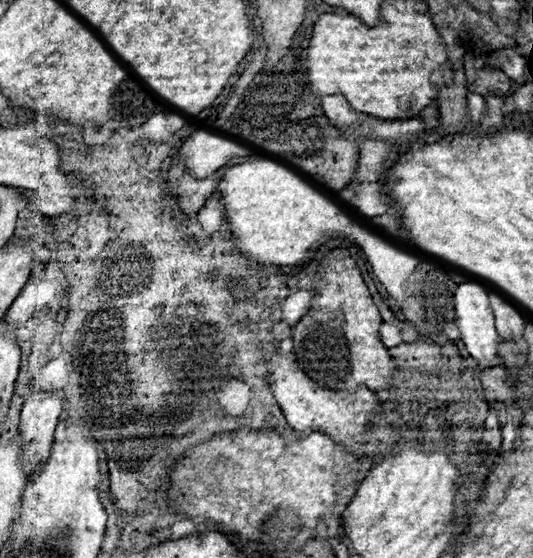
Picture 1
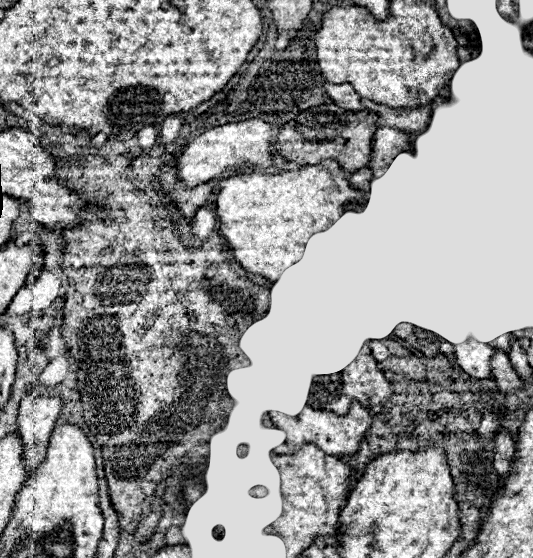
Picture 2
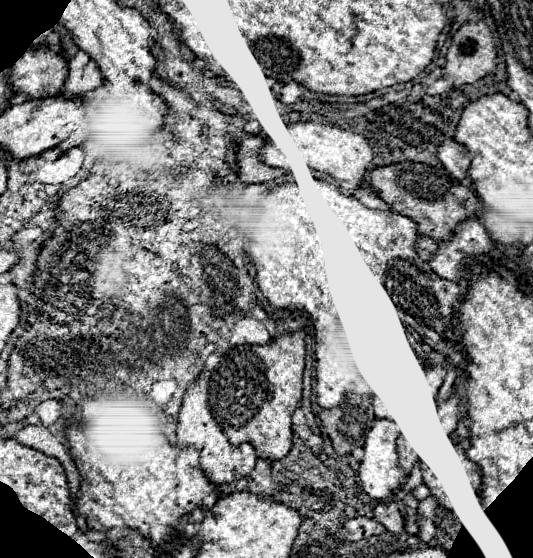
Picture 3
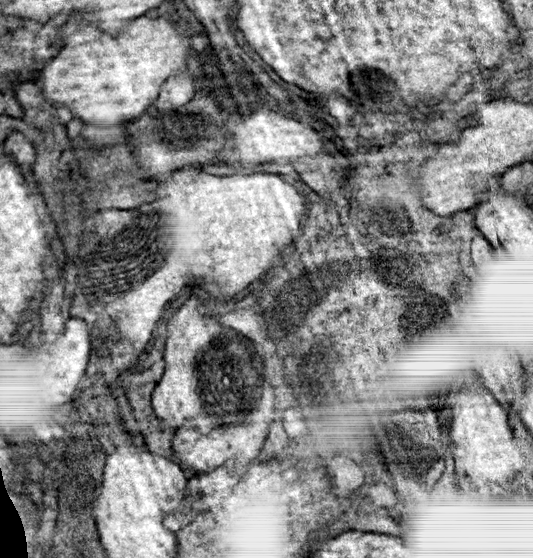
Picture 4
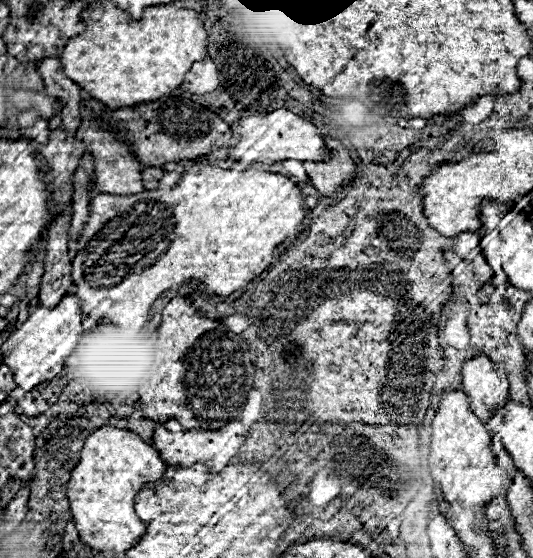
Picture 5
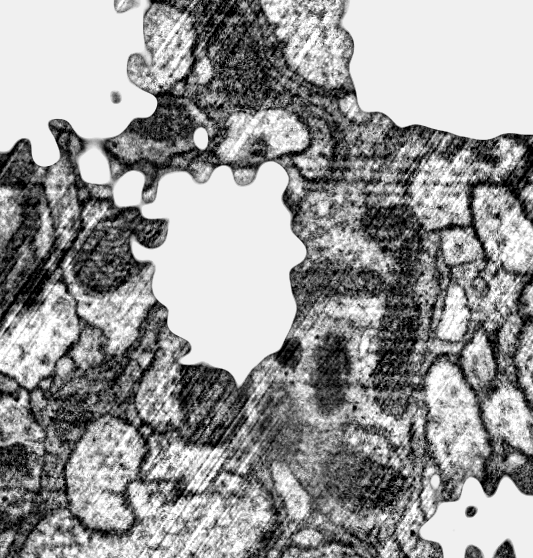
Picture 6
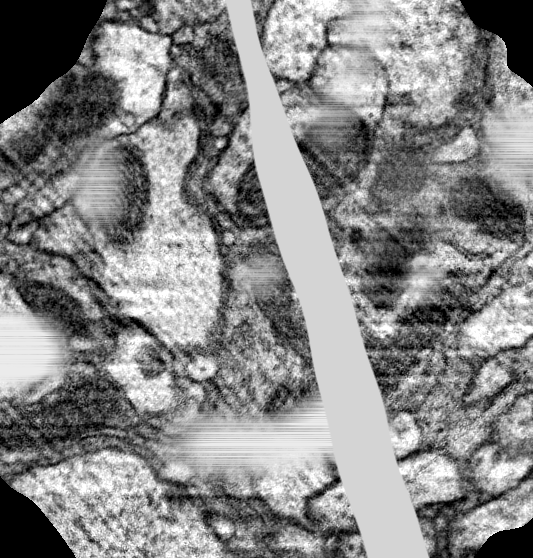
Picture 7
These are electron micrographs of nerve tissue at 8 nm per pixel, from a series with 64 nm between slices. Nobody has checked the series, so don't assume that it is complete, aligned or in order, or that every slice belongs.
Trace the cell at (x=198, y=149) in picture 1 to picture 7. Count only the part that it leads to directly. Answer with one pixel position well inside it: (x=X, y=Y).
(x=141, y=365)

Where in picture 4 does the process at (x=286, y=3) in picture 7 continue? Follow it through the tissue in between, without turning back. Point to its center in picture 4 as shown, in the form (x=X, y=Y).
(x=140, y=490)

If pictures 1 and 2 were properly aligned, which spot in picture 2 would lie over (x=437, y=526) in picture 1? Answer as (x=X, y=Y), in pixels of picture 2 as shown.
(x=431, y=534)

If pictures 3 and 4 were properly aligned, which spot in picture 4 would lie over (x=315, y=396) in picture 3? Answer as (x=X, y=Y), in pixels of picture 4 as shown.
(x=154, y=336)

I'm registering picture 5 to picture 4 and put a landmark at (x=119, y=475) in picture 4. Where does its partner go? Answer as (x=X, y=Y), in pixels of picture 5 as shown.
(x=98, y=457)

